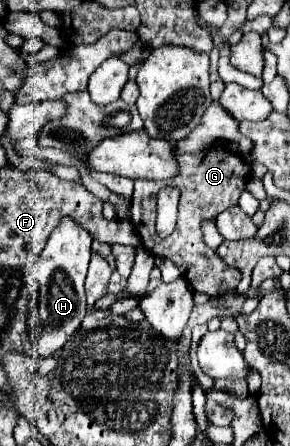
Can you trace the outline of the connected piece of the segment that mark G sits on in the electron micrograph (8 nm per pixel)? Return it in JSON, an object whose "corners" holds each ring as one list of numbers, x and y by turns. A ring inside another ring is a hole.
{"corners":[[211,147,199,153,181,153,177,157,181,173,175,179,167,181,149,181,149,179,139,179,135,181,135,193,131,199,131,223,137,229,143,247,153,253,155,257,167,257,171,259,187,283,191,283,193,291,207,293,215,301,217,297,229,293,237,285,237,273,233,267,223,263,223,259,205,245,203,233,201,233,201,223,205,219,217,217,221,211,229,209,231,205,237,203,239,193,245,189,245,179,249,177,251,169,249,165,235,153,231,153,227,147],[164,185,177,187,181,191,181,201,179,201,179,219,177,227,169,237,159,237,155,231,156,218,156,194],[223,281,223,289,221,289]]}

